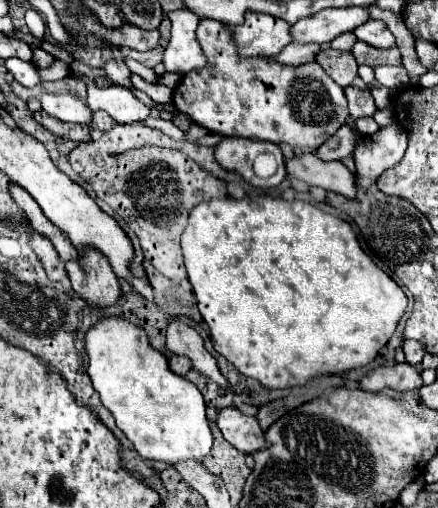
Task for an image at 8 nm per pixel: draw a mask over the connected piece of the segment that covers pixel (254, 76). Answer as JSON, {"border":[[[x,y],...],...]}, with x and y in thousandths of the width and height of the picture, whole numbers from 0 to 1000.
{"border":[[[461,37],[447,61],[452,85],[489,136],[425,144],[393,179],[397,211],[479,262],[543,266],[621,281],[662,281],[671,293],[726,293],[795,234],[785,175],[753,156],[726,124],[685,132],[626,128],[616,112],[562,120],[534,104],[534,81],[502,41]]]}

